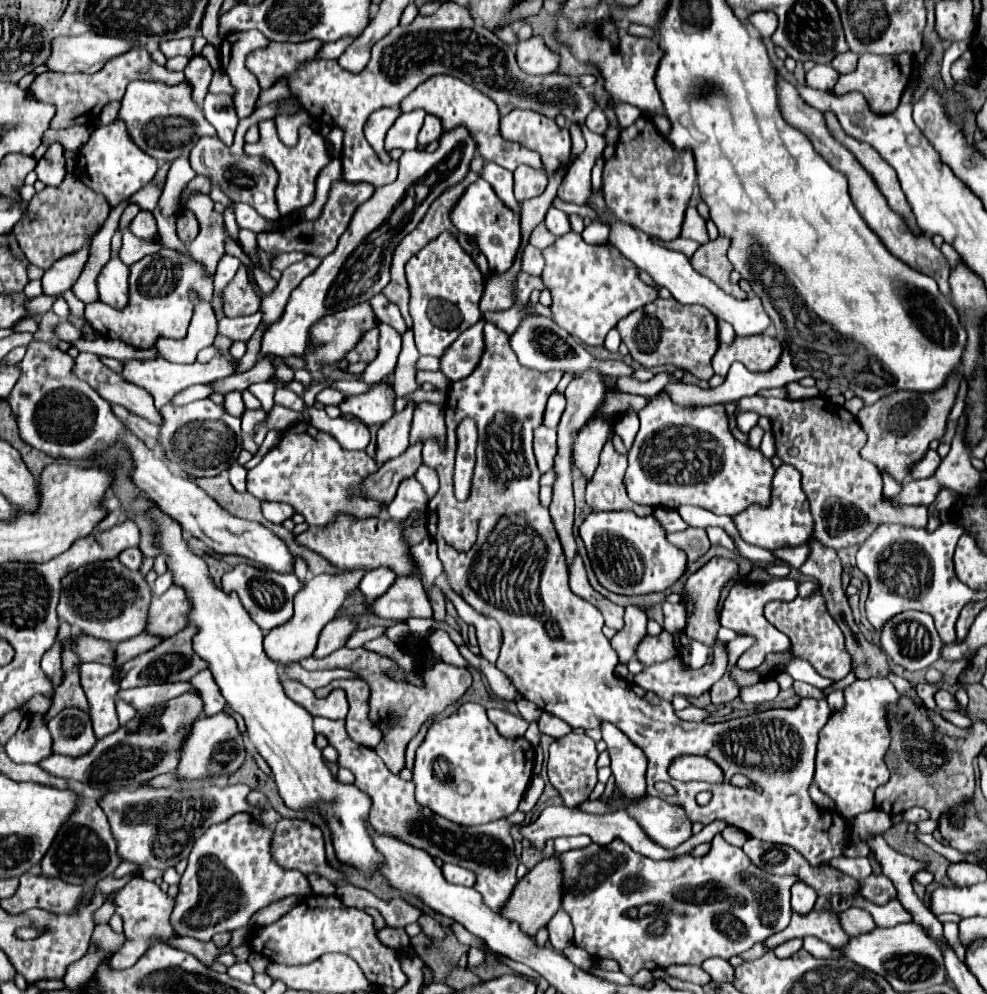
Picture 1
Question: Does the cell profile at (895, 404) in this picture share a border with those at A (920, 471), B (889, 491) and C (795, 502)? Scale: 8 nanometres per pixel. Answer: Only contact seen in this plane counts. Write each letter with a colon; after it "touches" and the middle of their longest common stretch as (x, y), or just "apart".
A: touches (917, 462)
B: touches (892, 476)
C: apart

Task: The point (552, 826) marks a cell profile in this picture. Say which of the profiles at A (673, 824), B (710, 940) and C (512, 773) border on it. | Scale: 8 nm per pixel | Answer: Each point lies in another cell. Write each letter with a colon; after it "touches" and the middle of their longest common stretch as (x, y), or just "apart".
A: touches (651, 838)
B: touches (634, 850)
C: apart

